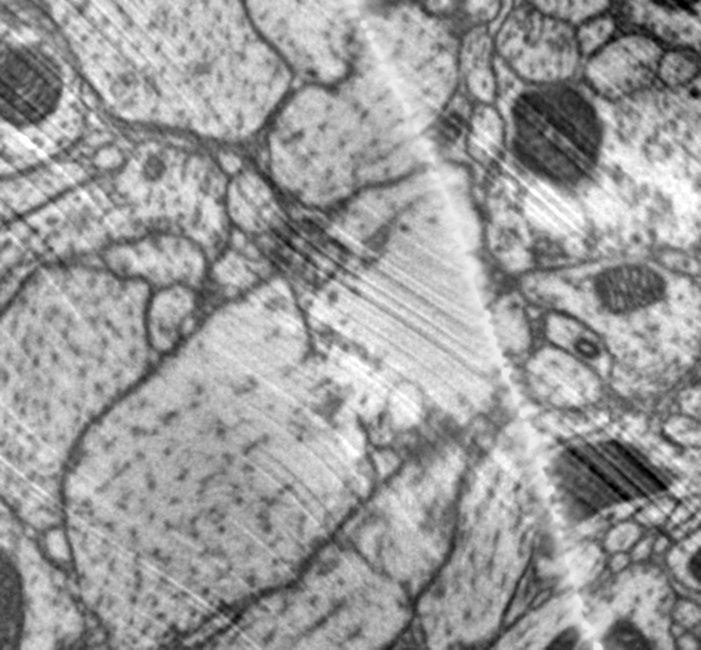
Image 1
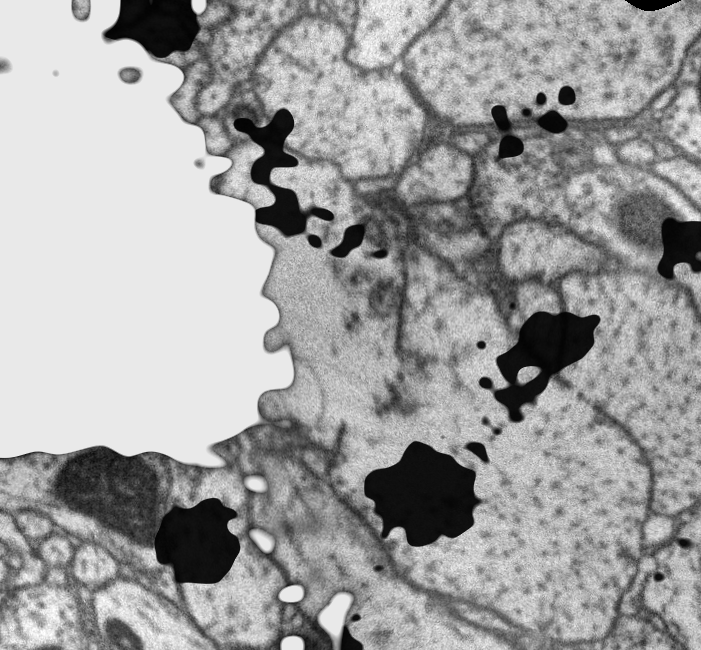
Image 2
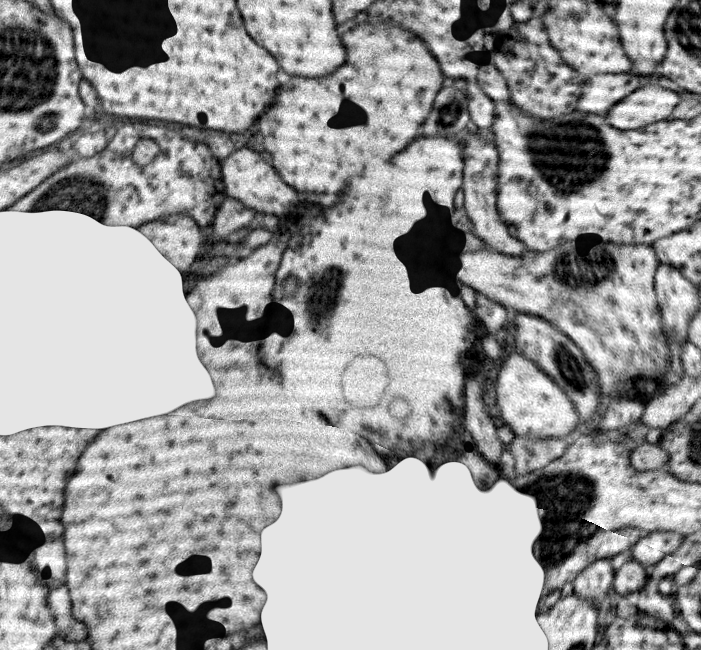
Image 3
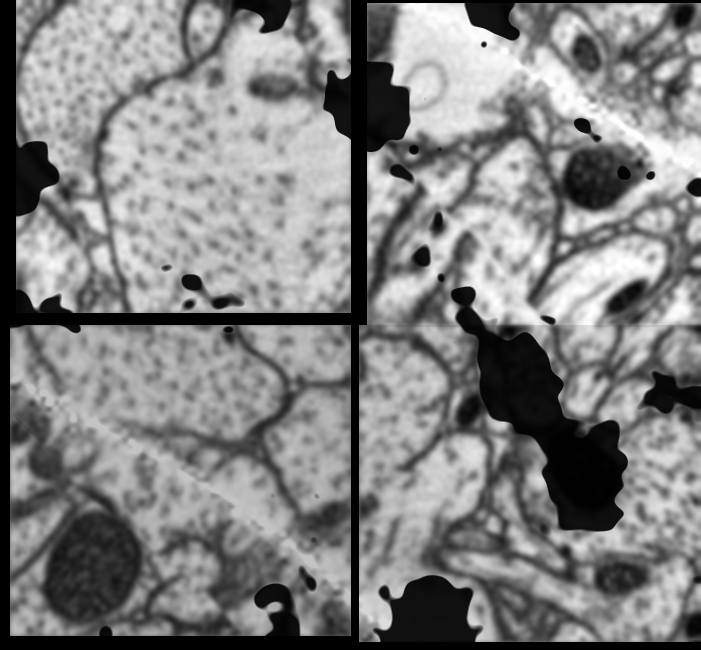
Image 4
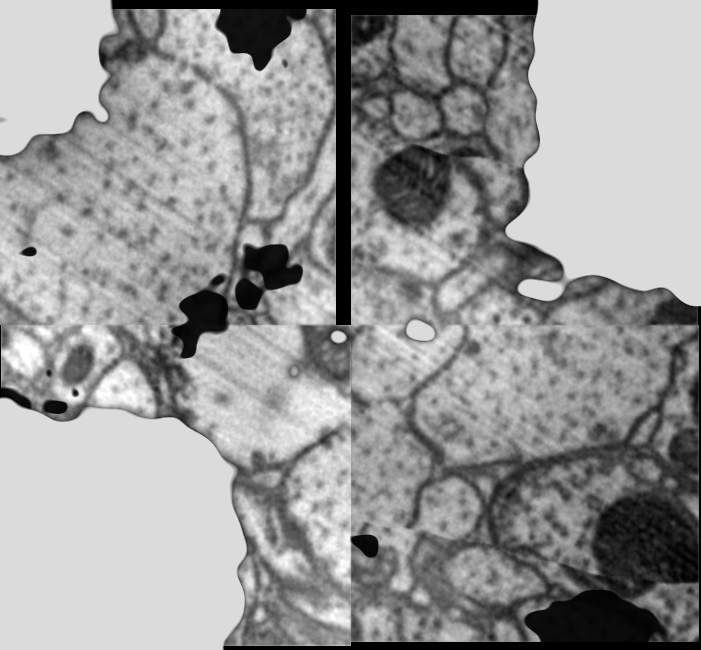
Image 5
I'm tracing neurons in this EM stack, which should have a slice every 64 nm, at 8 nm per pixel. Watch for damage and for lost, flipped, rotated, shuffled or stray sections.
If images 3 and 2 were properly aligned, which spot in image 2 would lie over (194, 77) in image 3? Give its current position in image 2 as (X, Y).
(509, 75)

